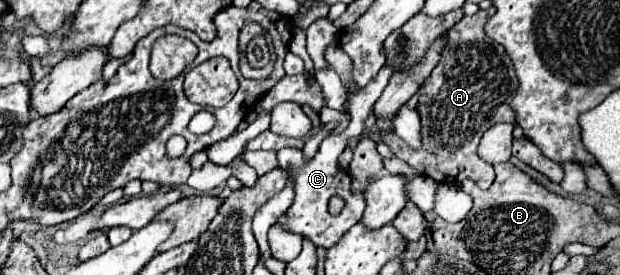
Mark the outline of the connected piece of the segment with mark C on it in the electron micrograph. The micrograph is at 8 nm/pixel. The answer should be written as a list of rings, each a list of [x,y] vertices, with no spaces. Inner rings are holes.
[[[382,67],[380,73],[378,73],[378,77],[374,77],[374,81],[372,81],[370,87],[364,87],[360,93],[350,95],[350,125],[348,125],[340,135],[336,135],[336,137],[326,137],[326,139],[320,143],[320,147],[318,147],[318,151],[316,151],[316,155],[314,155],[312,159],[306,159],[304,153],[302,153],[300,149],[294,149],[294,147],[284,147],[284,149],[280,149],[280,151],[276,153],[278,165],[280,165],[282,169],[286,169],[288,179],[292,181],[294,193],[296,193],[292,207],[278,219],[278,223],[284,225],[286,229],[294,231],[294,233],[300,233],[300,235],[304,235],[304,237],[310,237],[312,243],[318,245],[318,247],[326,247],[326,249],[328,249],[328,247],[336,245],[336,243],[340,241],[340,237],[342,237],[350,227],[354,227],[354,225],[362,219],[366,201],[364,201],[362,195],[350,193],[350,177],[348,177],[346,171],[338,169],[336,161],[338,161],[340,153],[346,149],[348,141],[350,141],[354,135],[362,135],[364,123],[366,123],[366,119],[368,119],[368,113],[370,113],[374,101],[380,97],[382,89],[386,87],[386,81],[390,79],[390,75],[392,75],[390,67]],[[332,195],[338,195],[338,197],[342,197],[342,199],[346,201],[342,213],[336,215],[336,217],[332,217],[332,215],[328,213],[328,199],[330,199]]]

